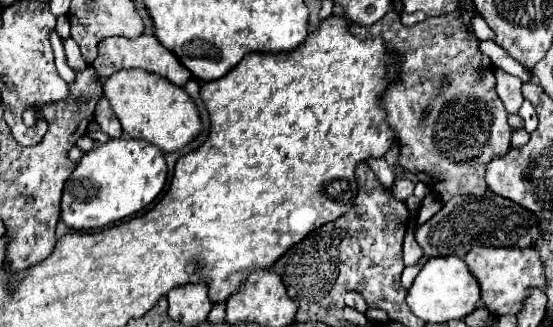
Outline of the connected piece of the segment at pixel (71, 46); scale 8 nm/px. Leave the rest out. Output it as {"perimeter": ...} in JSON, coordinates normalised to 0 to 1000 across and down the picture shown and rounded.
{"perimeter":[[[123,116],[114,128],[118,168],[123,199],[136,217],[148,217],[157,205],[156,190],[150,183],[141,135],[130,119]]]}

